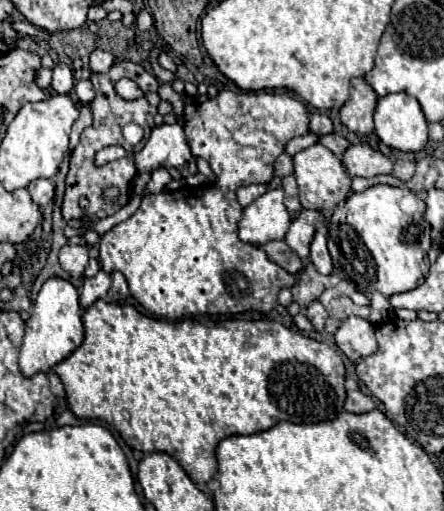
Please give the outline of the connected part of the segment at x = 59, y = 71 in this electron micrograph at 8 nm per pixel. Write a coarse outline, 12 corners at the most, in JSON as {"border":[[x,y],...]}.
{"border":[[65,62],[53,68],[53,90],[69,94],[73,90],[73,70]]}

